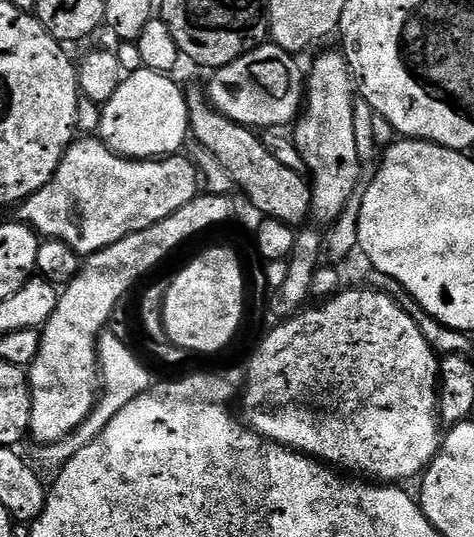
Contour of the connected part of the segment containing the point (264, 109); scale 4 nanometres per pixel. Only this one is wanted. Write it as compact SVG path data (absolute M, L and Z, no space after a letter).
M263 41L258 46L253 47L248 53L244 53L236 61L228 65L217 68L210 79L210 84L205 84L204 90L210 104L217 111L224 113L237 123L243 123L251 129L282 129L293 124L297 120L304 106L304 71L298 68L298 63L291 52L285 51L273 41Z

